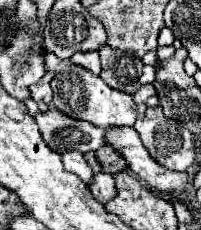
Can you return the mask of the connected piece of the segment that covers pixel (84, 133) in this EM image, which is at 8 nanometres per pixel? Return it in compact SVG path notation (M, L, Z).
M51 107L45 113L37 113L35 121L41 129L41 135L47 147L57 153L65 153L71 149L87 153L87 151L95 151L105 145L103 129L87 121L71 119L59 113L55 107Z

